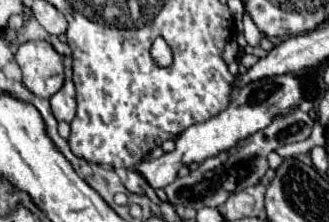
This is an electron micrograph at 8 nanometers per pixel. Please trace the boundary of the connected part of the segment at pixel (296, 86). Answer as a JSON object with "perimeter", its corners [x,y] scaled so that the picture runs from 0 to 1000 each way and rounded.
{"perimeter":[[[860,333],[860,342],[830,342],[830,351],[793,351],[793,360],[769,360],[757,378],[745,378],[702,450],[702,468],[690,477],[690,495],[678,495],[672,514],[647,523],[629,550],[611,559],[587,559],[574,568],[544,622],[538,622],[538,667],[520,694],[495,694],[489,712],[465,712],[453,730],[429,730],[410,748],[410,766],[441,802],[441,820],[459,847],[502,847],[508,829],[520,829],[544,775],[550,748],[568,748],[581,730],[617,730],[666,685],[684,685],[696,667],[708,667],[726,631],[745,631],[751,613],[775,604],[781,586],[805,577],[830,523],[842,523],[848,505],[884,505],[891,477],[903,477],[915,450],[915,369],[884,342],[884,333]]]}

